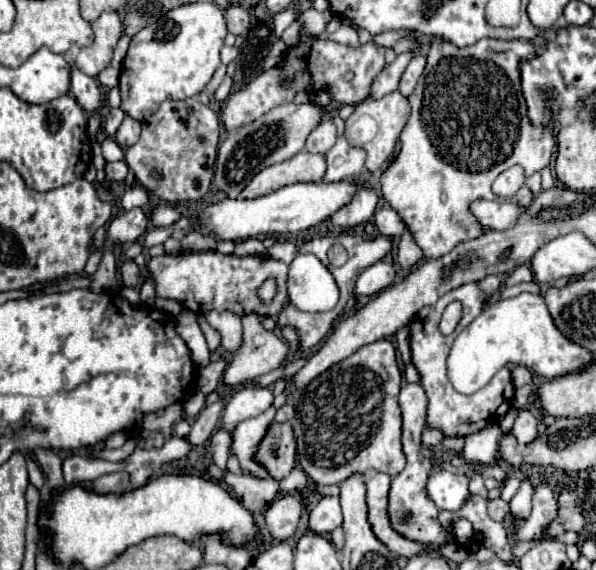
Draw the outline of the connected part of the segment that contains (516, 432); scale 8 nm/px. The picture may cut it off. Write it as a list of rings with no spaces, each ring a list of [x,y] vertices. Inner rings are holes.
[[[521,408],[515,418],[515,424],[511,428],[511,434],[517,438],[519,444],[529,444],[537,436],[537,424],[539,424],[539,420],[527,408]]]

